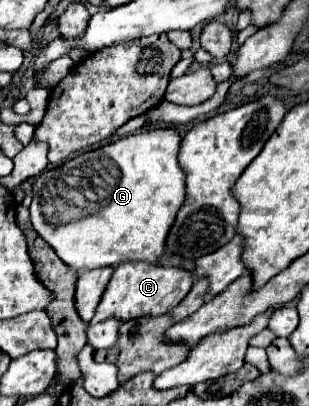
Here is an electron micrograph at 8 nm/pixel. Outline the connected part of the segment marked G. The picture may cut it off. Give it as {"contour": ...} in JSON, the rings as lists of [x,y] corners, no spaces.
{"contour":[[[147,128],[147,130],[141,130],[137,134],[131,134],[127,138],[119,138],[103,148],[97,148],[97,150],[91,150],[91,152],[85,152],[69,162],[65,162],[63,166],[57,166],[57,168],[51,168],[51,170],[45,170],[41,172],[37,178],[35,178],[35,184],[33,184],[33,200],[31,200],[31,206],[29,206],[29,212],[31,212],[31,224],[35,228],[35,232],[55,250],[55,254],[73,270],[95,270],[95,268],[105,268],[105,266],[117,266],[117,264],[123,264],[123,262],[147,262],[147,264],[157,264],[159,256],[165,252],[165,238],[169,234],[169,226],[173,224],[173,218],[177,216],[177,210],[181,208],[181,202],[183,202],[183,190],[185,190],[185,178],[183,178],[183,170],[177,162],[177,152],[179,152],[179,144],[181,144],[181,136],[177,130],[171,130],[171,128]]]}

